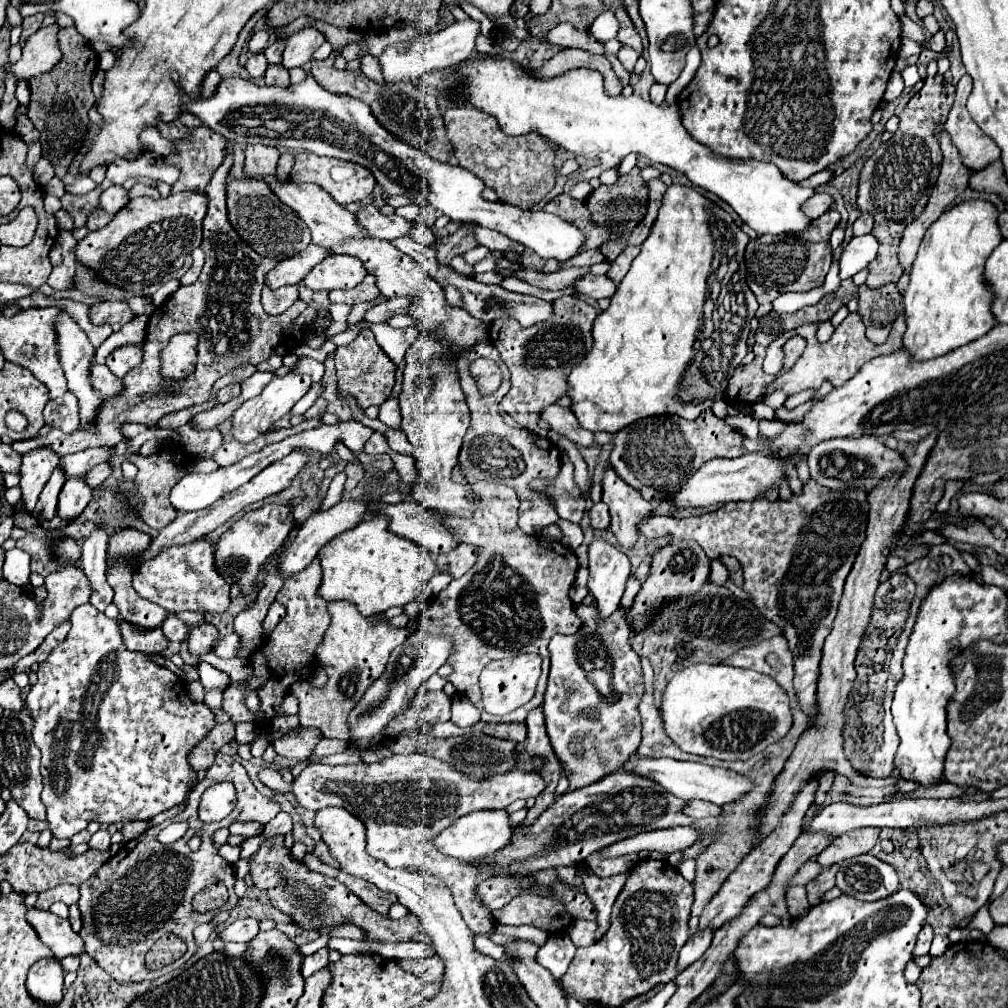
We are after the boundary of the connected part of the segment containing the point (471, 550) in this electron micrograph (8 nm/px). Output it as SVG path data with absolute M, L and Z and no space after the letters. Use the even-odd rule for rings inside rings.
M461 543L451 553L437 557L439 571L449 571L455 579L465 575L465 571L469 571L473 563L477 563L477 547L469 547L467 543Z

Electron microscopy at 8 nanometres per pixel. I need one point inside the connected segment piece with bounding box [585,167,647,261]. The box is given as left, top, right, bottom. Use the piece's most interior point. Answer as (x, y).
(619, 207)

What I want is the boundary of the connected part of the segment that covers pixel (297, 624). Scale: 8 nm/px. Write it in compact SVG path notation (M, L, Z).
M315 557L313 563L305 567L305 571L299 571L297 575L289 575L285 585L279 589L277 601L285 605L287 615L273 629L267 643L259 651L255 651L249 659L251 667L255 669L255 677L249 681L249 685L259 693L261 715L253 717L243 705L243 691L239 691L237 685L231 685L223 691L223 711L231 715L233 723L239 723L239 721L255 721L257 725L269 723L273 717L283 713L279 705L287 695L289 687L309 677L311 673L309 661L315 657L315 649L331 621L327 613L327 603L317 595L317 587L321 587L321 563L317 563L317 557Z

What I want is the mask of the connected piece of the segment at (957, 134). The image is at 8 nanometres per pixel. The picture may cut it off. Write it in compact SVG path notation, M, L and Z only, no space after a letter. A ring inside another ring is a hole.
M963 75L957 83L957 97L947 117L945 131L953 139L953 145L957 147L963 165L971 169L983 169L999 159L999 147L997 143L993 143L993 139L989 139L981 131L981 127L977 127L977 123L965 109L965 101L971 89L973 89L971 77Z

